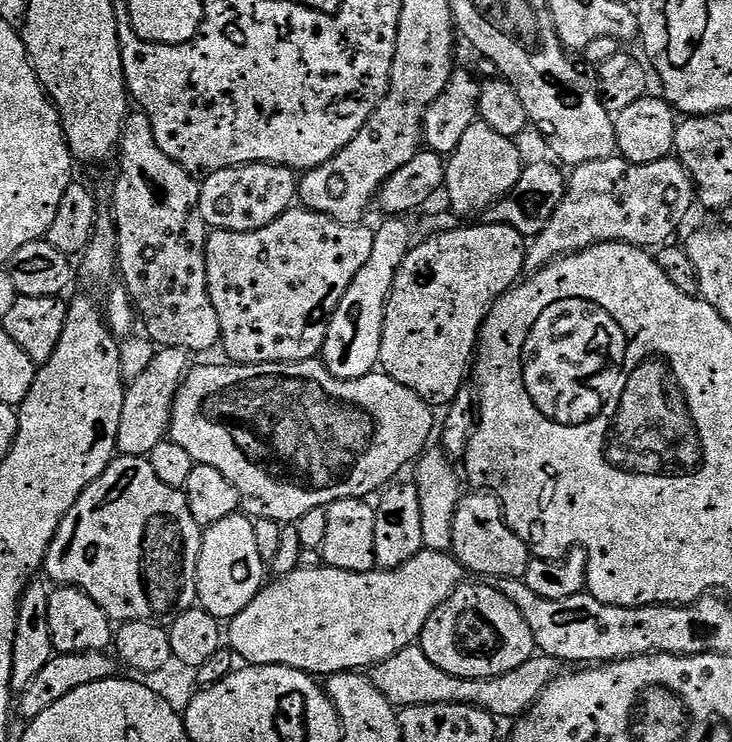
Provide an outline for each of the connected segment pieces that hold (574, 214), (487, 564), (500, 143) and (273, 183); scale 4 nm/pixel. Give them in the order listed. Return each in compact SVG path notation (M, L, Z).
M617 154L598 162L577 164L571 172L558 210L554 210L550 222L546 222L542 231L528 244L529 269L544 268L559 257L571 256L595 244L633 244L645 250L659 249L671 241L668 239L679 230L680 223L691 214L692 204L694 208L698 200L698 189L692 183L692 176L675 158L635 164Z
M472 490L472 493L461 495L457 503L456 513L453 515L453 542L450 549L452 556L460 563L464 570L469 573L477 572L477 577L487 578L497 576L498 578L523 578L528 569L530 549L523 540L519 540L514 530L504 520L504 505L491 491Z
M482 122L472 124L470 130L466 130L462 142L458 142L458 150L447 157L444 170L444 188L452 203L451 211L457 217L463 218L471 212L483 213L510 190L514 190L522 171L516 144L513 137L498 134L498 130L490 130L490 126Z
M240 164L236 168L207 173L200 184L200 213L209 229L218 232L262 230L262 226L270 226L274 218L286 214L297 200L297 173L283 164Z

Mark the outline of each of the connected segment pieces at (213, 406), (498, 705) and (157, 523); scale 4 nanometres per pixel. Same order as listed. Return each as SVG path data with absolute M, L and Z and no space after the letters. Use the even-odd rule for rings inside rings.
M317 358L314 360L303 360L302 362L294 362L293 364L233 364L231 362L224 362L224 365L220 364L200 364L197 366L189 367L187 376L180 382L179 388L176 390L176 395L172 398L172 410L170 413L170 439L174 442L178 442L178 446L182 446L182 450L186 450L186 454L190 454L190 458L196 465L202 466L214 466L214 470L218 470L224 475L230 482L230 486L234 486L234 490L238 490L240 495L240 503L243 511L247 513L249 517L256 520L272 520L275 524L281 526L295 525L297 520L302 518L302 514L310 514L310 510L315 508L327 509L329 504L333 504L336 500L363 500L371 497L373 494L379 493L385 486L391 485L393 481L397 479L396 476L404 467L411 465L413 461L429 446L430 441L434 436L434 428L432 432L432 412L433 409L422 398L418 398L418 394L414 394L414 390L410 390L406 386L402 386L398 382L394 382L394 378L387 376L382 370L377 370L366 374L362 378L357 380L343 380L338 378L334 374L330 374L330 370L323 362L323 359Z
M415 643L398 650L392 657L373 667L370 678L374 686L378 686L378 690L382 690L384 697L397 709L419 704L477 704L480 708L486 708L491 716L519 718L561 672L561 661L543 654L534 654L529 660L522 662L522 666L514 666L514 670L506 674L490 678L458 678L446 674L446 670L438 670L438 666L434 666L430 658L426 658L419 643Z
M117 455L111 466L80 495L78 502L74 502L62 526L58 526L44 559L43 571L48 572L47 579L53 585L80 588L90 594L113 622L164 622L164 619L180 616L197 603L196 571L201 535L202 525L194 522L194 514L190 514L181 489L161 482L147 458Z

